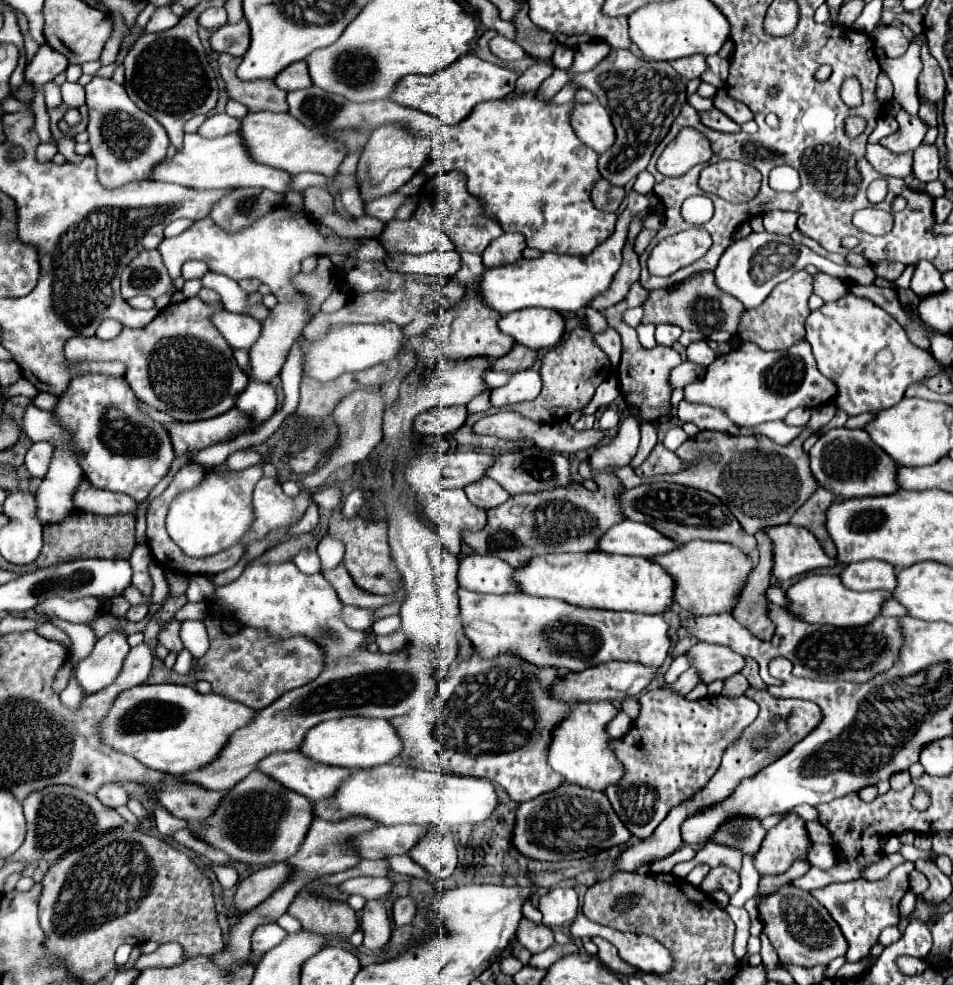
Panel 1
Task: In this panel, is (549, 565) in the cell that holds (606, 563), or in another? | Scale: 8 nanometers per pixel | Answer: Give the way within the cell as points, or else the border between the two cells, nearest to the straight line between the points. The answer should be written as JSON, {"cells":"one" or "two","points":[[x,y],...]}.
{"cells":"one","points":[[571,579]]}

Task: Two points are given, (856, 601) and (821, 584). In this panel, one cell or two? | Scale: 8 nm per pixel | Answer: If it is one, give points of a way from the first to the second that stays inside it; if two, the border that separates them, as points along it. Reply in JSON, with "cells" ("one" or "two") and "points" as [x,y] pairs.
{"cells":"one","points":[[850,604]]}

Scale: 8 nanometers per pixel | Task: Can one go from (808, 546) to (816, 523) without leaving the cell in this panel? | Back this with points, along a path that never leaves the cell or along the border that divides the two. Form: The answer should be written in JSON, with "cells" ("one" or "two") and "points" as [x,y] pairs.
{"cells":"two","points":[[790,523],[795,527],[804,527],[813,532],[814,536],[823,546],[824,552],[828,556],[837,557]]}

